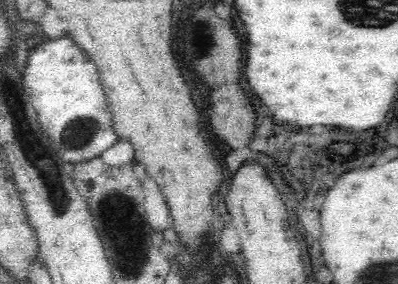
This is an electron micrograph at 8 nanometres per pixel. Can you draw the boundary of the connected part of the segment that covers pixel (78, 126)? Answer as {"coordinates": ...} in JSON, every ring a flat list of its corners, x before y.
{"coordinates":[[69,35,40,43,29,50,23,85,38,113,40,126,64,162,79,163,96,157,118,140,96,66,72,42]]}

